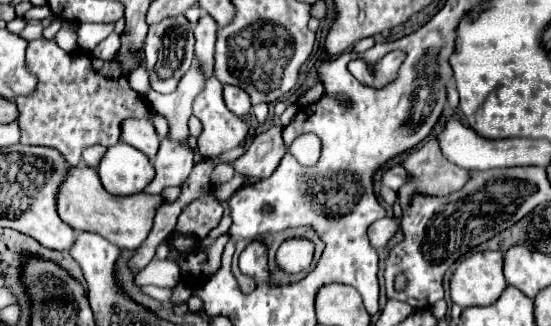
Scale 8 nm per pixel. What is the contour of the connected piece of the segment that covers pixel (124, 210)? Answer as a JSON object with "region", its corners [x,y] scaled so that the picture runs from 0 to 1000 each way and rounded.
{"region":[[[129,515],[103,607],[103,650],[118,681],[125,681],[129,699],[136,699],[140,712],[172,712],[201,748],[230,767],[249,767],[263,742],[278,699],[281,650],[292,632],[292,595],[256,589],[249,601],[205,601],[191,589],[172,515]]]}

